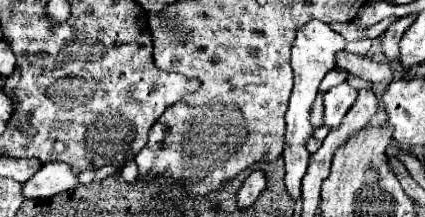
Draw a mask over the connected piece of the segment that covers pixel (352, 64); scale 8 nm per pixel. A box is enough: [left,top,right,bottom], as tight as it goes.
[337,50,393,88]

